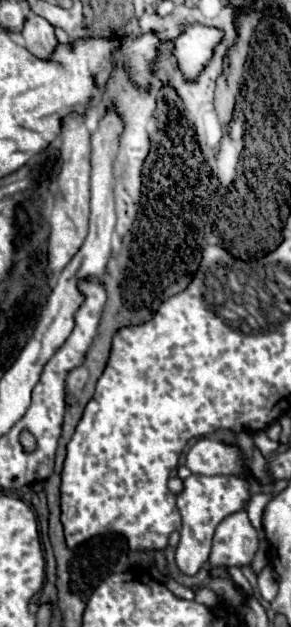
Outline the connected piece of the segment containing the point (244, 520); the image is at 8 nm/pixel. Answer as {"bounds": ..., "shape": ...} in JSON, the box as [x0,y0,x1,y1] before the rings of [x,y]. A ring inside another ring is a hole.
{"bounds":[210,510,258,576],"shape":[[[238,510],[236,514],[226,516],[220,526],[216,528],[210,566],[214,576],[228,576],[224,574],[224,566],[248,566],[254,552],[258,548],[256,528],[252,526],[248,512]]]}

